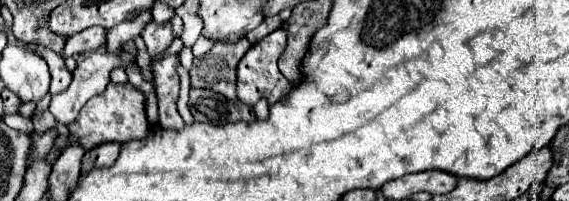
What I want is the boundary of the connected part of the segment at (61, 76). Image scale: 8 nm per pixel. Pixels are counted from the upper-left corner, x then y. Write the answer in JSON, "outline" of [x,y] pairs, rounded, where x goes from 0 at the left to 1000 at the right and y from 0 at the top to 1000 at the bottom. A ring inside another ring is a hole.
{"outline":[[[60,234],[63,264],[74,274],[74,294],[81,294],[84,333],[88,333],[88,363],[91,363],[91,423],[88,423],[88,473],[98,473],[112,443],[120,443],[123,403],[127,403],[127,353],[116,333],[112,313],[112,284],[105,284],[102,264],[88,254],[88,244],[77,244],[77,234]]]}

